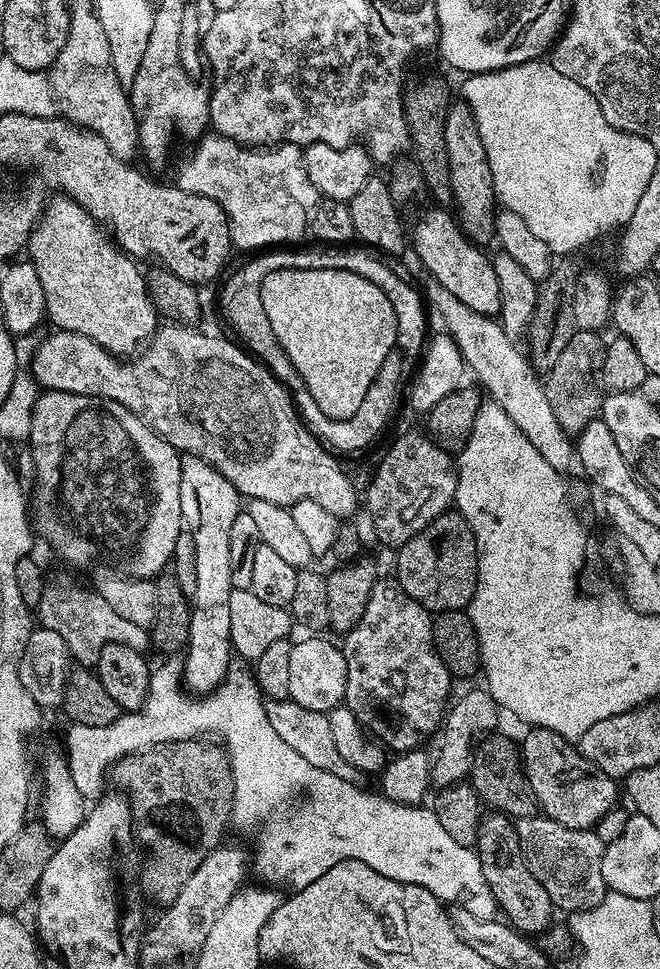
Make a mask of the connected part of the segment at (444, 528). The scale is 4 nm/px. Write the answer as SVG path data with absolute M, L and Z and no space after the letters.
M443 512L438 518L434 518L434 522L430 522L422 531L414 534L414 538L395 549L394 556L395 583L426 611L439 614L467 609L476 589L478 562L474 534L460 512Z

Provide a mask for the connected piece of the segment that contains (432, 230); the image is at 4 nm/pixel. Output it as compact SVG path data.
M431 206L420 216L420 221L410 228L410 248L416 251L420 264L432 275L431 279L440 284L462 306L470 306L483 316L493 318L500 315L500 290L498 274L494 274L492 256L481 245L473 244L460 229L451 211L440 206Z

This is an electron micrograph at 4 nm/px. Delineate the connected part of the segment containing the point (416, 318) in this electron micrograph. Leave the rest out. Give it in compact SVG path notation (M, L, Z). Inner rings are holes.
M326 246L324 256L319 257L320 264L317 265L317 270L350 270L350 274L358 274L362 278L366 278L366 282L374 282L374 286L378 286L378 290L382 290L382 294L386 294L390 306L394 306L396 348L399 351L401 361L419 361L430 336L430 331L428 332L429 313L426 311L425 297L421 293L419 296L415 286L407 284L390 265L383 264L380 261L383 259L379 255L368 250L361 250L359 247L356 247L357 249L352 247ZM359 250L364 252L359 252ZM424 308L426 313L424 313Z

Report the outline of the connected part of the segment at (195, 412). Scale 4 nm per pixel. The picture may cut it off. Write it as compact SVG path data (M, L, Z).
M168 322L165 328L164 325L157 327L156 335L148 341L143 351L127 362L110 355L105 348L100 348L96 342L90 342L90 338L82 338L82 334L56 330L51 333L53 336L48 336L44 342L42 340L37 343L36 350L32 353L30 371L37 385L49 392L100 396L103 400L113 400L122 406L126 406L126 410L130 410L138 418L142 418L142 422L146 422L146 426L150 426L150 430L154 430L162 439L170 442L170 446L174 446L177 452L195 456L198 460L204 460L211 468L221 472L239 490L241 497L248 500L265 500L285 506L297 504L300 500L309 500L310 502L318 502L318 506L330 510L330 514L334 514L338 518L352 518L358 509L358 503L356 503L357 489L353 488L352 483L348 481L347 471L343 467L340 469L340 464L336 461L339 459L329 449L325 448L313 436L312 431L301 422L300 415L296 412L292 399L288 397L287 390L270 375L267 368L255 356L245 351L239 343L233 342L231 339L228 339L229 341L223 340L220 336L207 336L206 333L195 332L192 328L195 327L181 326L176 322Z

